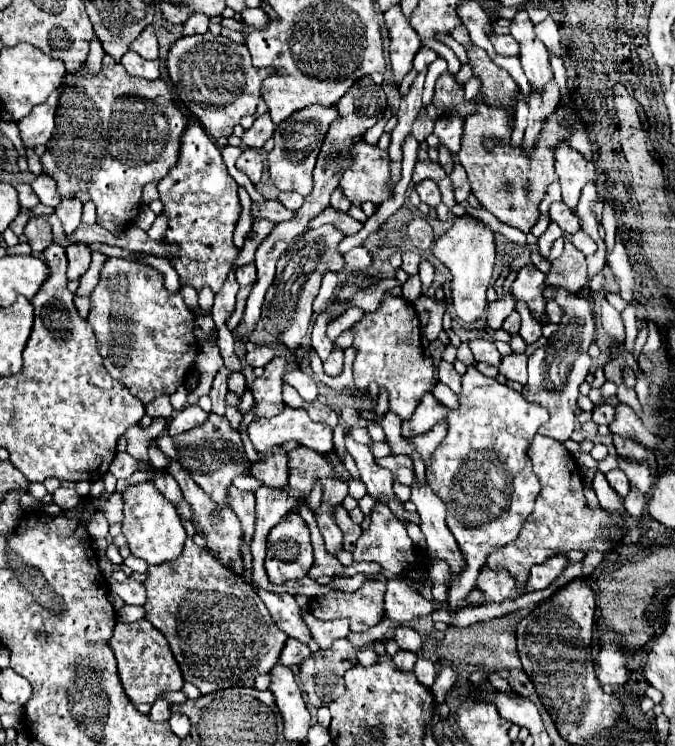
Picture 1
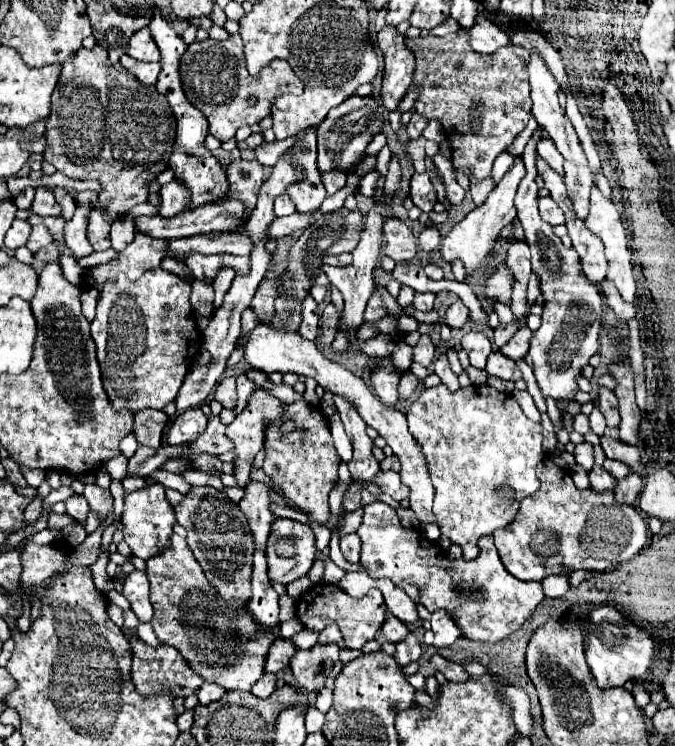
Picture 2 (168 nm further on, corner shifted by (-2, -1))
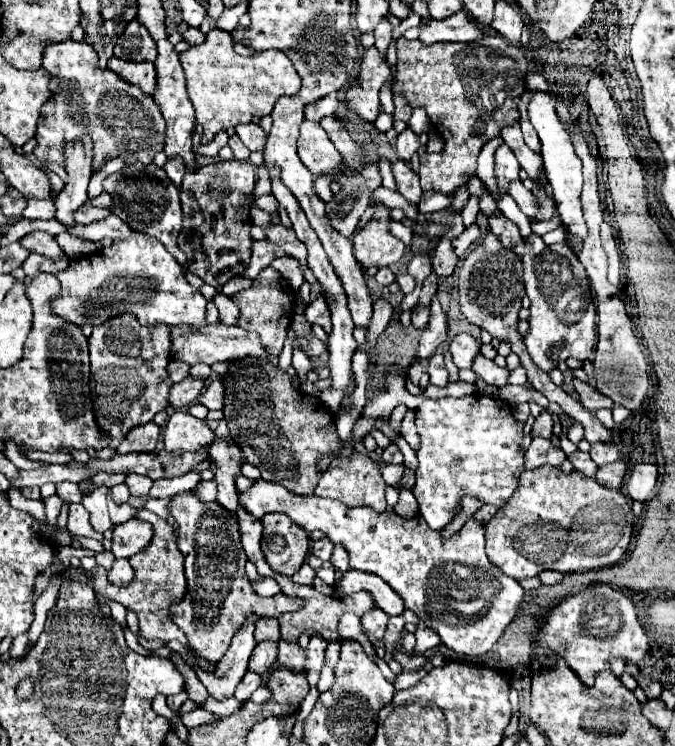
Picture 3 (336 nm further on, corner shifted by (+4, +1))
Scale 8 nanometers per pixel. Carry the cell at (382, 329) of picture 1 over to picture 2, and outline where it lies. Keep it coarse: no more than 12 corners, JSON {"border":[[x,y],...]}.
{"border":[[405,373],[399,383],[399,397],[409,399],[419,385],[413,373]]}

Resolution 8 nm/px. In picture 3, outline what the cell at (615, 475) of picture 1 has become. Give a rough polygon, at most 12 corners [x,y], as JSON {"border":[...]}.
{"border":[[609,443],[591,447],[589,455],[599,467],[621,459]]}

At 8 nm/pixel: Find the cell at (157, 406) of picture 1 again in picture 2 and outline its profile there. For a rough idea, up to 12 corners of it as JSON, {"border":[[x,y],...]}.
{"border":[[143,409],[135,415],[131,433],[139,445],[161,447],[169,417]]}

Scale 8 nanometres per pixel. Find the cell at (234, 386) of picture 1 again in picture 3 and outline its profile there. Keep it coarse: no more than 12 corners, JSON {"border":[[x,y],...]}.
{"border":[[215,379],[199,397],[209,409],[221,409],[225,385]]}

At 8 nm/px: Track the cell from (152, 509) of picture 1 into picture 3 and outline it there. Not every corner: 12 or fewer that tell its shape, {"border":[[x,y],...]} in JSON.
{"border":[[141,519],[115,525],[111,553],[129,559],[153,537]]}

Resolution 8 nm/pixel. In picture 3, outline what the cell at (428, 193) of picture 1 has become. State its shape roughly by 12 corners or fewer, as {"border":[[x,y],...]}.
{"border":[[405,161],[393,163],[397,191],[413,205],[421,185]]}

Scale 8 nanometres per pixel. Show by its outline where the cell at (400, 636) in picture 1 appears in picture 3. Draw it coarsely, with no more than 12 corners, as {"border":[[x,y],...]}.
{"border":[[375,607],[361,619],[365,633],[379,641],[389,615]]}

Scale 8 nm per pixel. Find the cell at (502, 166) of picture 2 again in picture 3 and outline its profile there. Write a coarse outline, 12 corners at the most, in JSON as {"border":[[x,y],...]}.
{"border":[[471,196],[461,212],[465,227],[475,223],[479,199]]}

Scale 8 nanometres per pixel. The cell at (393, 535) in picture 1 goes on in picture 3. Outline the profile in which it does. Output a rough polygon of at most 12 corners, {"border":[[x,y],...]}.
{"border":[[259,479],[251,515],[285,513],[345,545],[459,655],[487,653],[525,589],[469,519],[451,539],[393,511]]}

